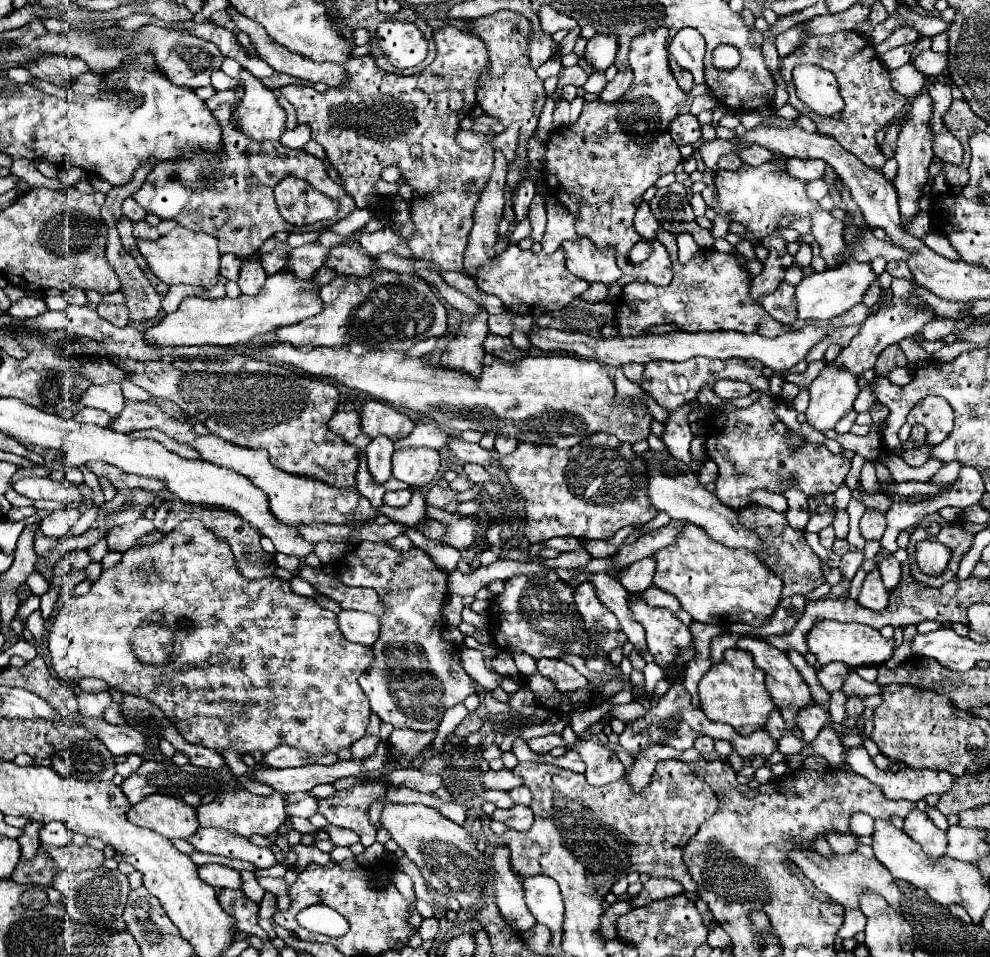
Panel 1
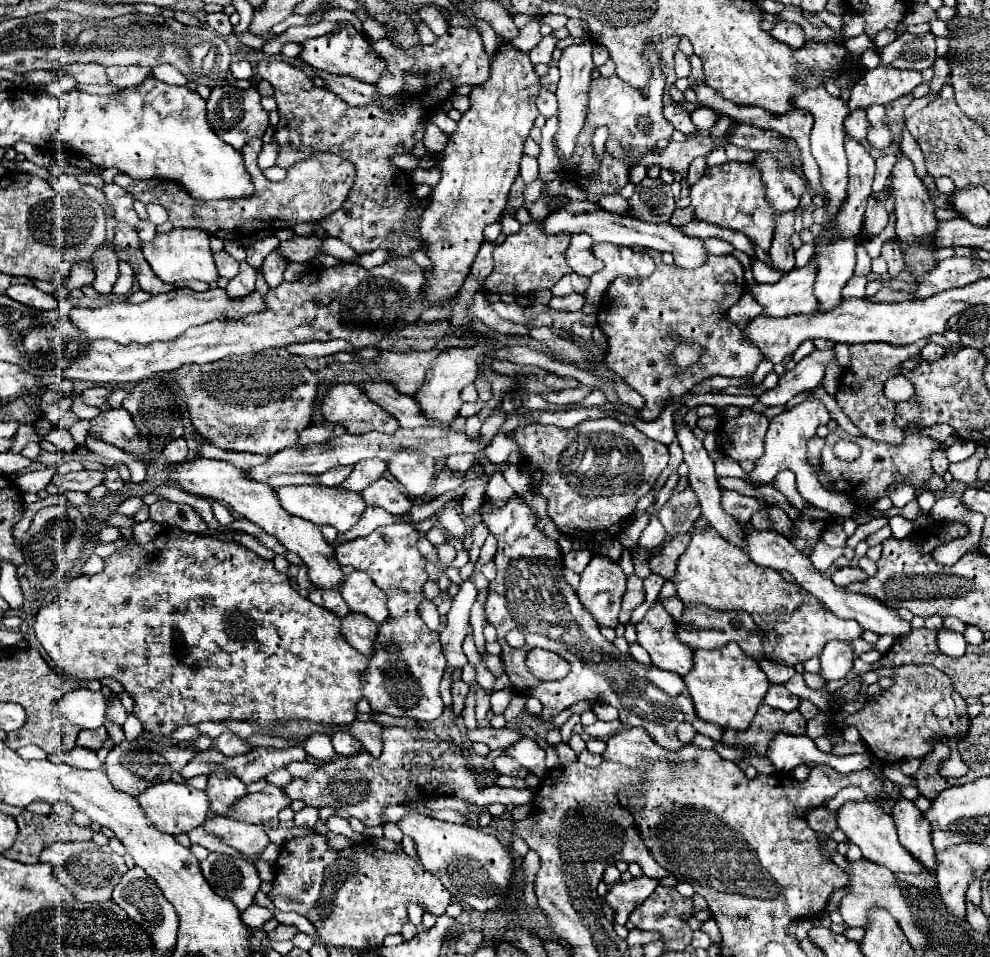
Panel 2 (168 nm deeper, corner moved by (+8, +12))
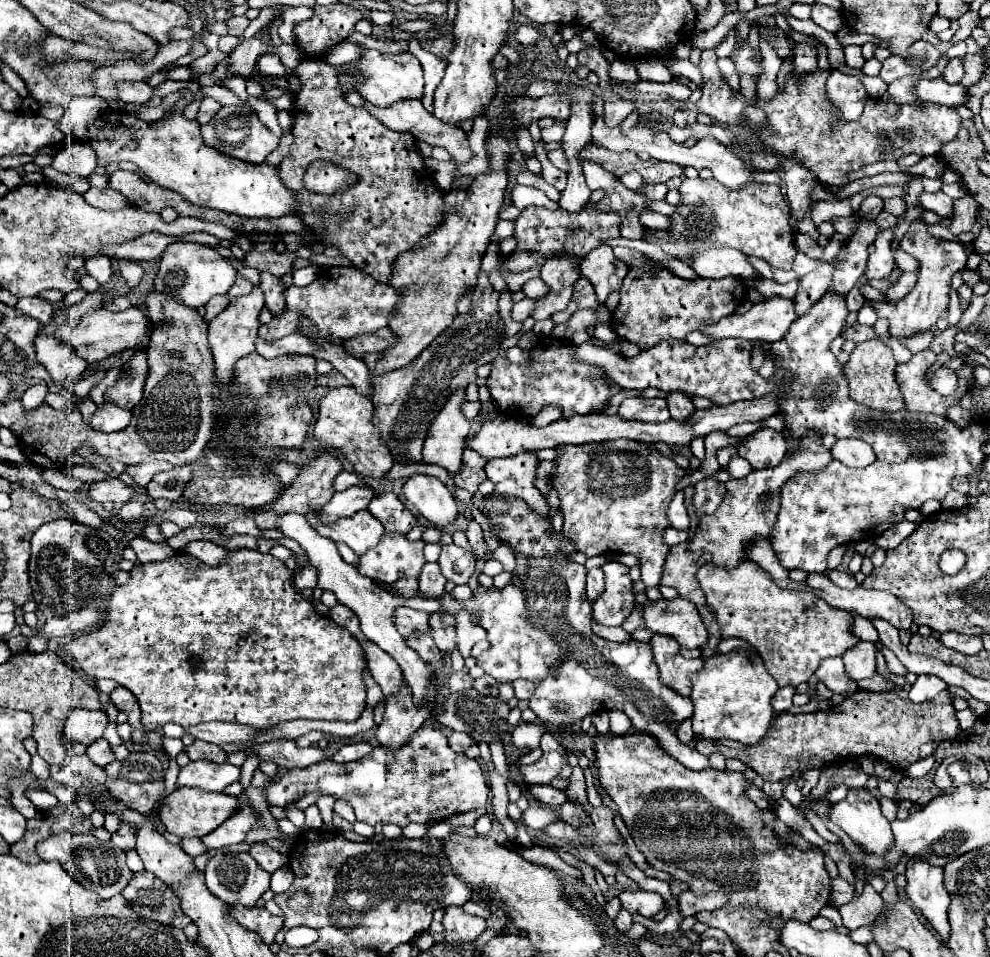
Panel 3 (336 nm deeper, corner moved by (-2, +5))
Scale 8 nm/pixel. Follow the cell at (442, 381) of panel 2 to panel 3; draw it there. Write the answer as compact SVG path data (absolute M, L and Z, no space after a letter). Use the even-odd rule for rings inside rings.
M461 386L451 394L447 406L439 410L425 438L423 460L431 464L439 464L455 474L461 468L461 454L465 450L465 438L469 434L469 420L463 416L461 404L465 398L467 386Z

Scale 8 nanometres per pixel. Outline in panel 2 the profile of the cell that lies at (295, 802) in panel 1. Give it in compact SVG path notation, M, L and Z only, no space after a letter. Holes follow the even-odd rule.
M268 783L263 791L245 795L235 801L235 805L227 813L223 813L223 817L261 825L271 819L277 819L277 813L287 805L291 805L291 799L285 799L279 787Z

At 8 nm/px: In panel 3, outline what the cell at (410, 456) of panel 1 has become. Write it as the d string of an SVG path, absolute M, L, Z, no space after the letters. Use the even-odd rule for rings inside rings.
M415 474L403 484L405 498L435 526L445 528L457 518L457 502L449 488L435 476Z

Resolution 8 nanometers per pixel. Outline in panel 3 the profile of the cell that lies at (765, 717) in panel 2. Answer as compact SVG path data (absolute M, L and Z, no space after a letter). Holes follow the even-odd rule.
M859 690L825 712L777 714L765 738L755 746L747 746L743 750L715 746L715 750L723 752L727 758L739 758L769 782L779 782L783 776L795 776L809 768L823 768L863 754L881 758L893 770L903 772L913 762L931 756L937 742L957 737L960 727L955 714L951 692L941 692L933 700L915 704L911 700L901 700L897 694L873 694Z

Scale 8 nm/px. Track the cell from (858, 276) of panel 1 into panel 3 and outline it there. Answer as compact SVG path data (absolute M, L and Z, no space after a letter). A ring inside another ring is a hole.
M771 296L771 298L763 300L763 302L753 304L753 308L749 312L725 316L717 324L701 328L701 332L713 336L715 340L721 340L721 338L743 338L743 340L777 342L779 338L783 338L783 334L787 334L787 330L791 328L791 322L795 322L795 318L797 318L797 314L795 314L795 300L793 298Z

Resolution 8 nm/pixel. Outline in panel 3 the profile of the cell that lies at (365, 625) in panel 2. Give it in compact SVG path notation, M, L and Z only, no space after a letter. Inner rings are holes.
M373 642L365 644L365 660L371 670L371 676L381 686L383 696L395 694L397 686L403 682L399 664L385 650L379 650L379 646L375 646Z

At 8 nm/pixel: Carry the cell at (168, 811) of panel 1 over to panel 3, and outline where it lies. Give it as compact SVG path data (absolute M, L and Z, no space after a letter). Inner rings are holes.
M177 788L157 806L157 814L165 824L167 832L177 834L179 838L203 838L215 828L219 828L237 810L237 806L239 806L239 800L235 796L205 792L195 788Z

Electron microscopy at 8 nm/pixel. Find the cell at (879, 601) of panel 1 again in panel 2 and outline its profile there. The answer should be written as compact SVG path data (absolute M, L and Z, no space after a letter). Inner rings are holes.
M841 567L837 571L833 571L831 575L831 581L837 585L837 587L847 587L849 583L855 583L855 581L863 581L867 579L867 573L859 567Z

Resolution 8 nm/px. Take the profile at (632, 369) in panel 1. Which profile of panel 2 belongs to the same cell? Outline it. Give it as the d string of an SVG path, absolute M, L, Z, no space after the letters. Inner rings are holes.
M649 251L649 255L655 261L655 271L645 279L629 279L625 275L617 277L607 293L603 295L603 301L599 305L599 327L607 335L607 353L605 363L607 367L619 375L631 389L635 389L645 399L645 409L641 411L641 417L645 421L653 421L663 411L663 401L671 397L681 397L691 391L693 385L701 383L703 379L711 375L723 375L723 377L751 377L761 363L763 357L759 357L759 351L747 338L743 336L739 328L727 327L729 317L727 312L733 303L737 303L745 291L745 279L743 279L743 265L733 255L709 255L709 263L705 267L699 267L697 271L685 271L677 265L665 265L661 261L659 251ZM679 343L699 343L703 345L703 353L699 361L691 367L677 367L673 361L673 351Z

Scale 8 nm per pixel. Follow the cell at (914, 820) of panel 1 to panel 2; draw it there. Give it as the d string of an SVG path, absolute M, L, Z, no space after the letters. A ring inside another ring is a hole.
M899 799L893 805L893 817L897 821L897 833L901 845L931 873L937 869L933 845L929 843L929 825L921 819L921 811L913 801Z

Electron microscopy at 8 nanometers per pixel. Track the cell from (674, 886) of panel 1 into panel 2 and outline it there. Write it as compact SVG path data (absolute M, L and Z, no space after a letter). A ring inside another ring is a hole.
M645 875L631 879L627 883L615 883L609 887L607 895L603 897L603 901L615 911L615 923L625 925L631 911L635 907L639 907L659 885L657 879L649 879Z

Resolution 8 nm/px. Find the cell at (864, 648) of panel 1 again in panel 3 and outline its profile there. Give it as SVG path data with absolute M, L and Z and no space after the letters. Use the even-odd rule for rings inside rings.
M741 560L735 568L703 564L697 580L705 592L707 608L713 612L723 638L735 636L753 644L765 662L767 672L783 686L807 682L821 660L841 656L859 640L851 634L851 614L833 610L823 598L811 592L779 588L755 562Z

